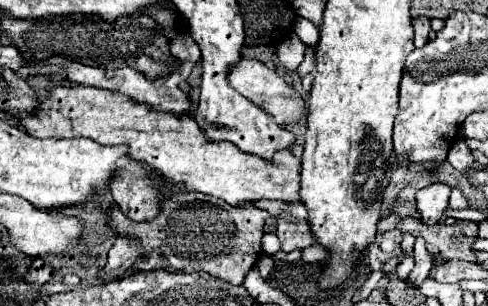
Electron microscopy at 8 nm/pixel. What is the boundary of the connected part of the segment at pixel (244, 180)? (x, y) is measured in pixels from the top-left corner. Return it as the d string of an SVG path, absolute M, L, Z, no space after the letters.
M57 86L51 90L49 98L37 108L35 116L21 116L21 128L33 134L35 138L91 138L99 144L125 144L129 146L129 156L135 160L143 160L149 168L173 184L183 182L187 190L197 190L215 198L225 200L231 206L243 206L245 202L257 200L281 200L287 204L299 204L299 186L301 186L301 158L293 154L293 150L279 150L273 154L273 160L265 160L255 154L247 154L239 150L231 142L211 142L205 138L203 128L199 128L197 120L191 114L173 114L173 112L159 112L147 104L137 104L133 100L121 98L121 94L91 86L75 86L65 88Z

